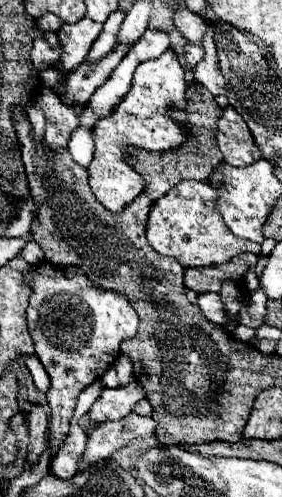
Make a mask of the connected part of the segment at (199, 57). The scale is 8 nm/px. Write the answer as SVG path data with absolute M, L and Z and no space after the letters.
M187 41L185 45L185 59L187 59L187 69L193 71L197 67L199 61L203 61L205 53L203 53L203 45L197 45L197 43L191 43Z

